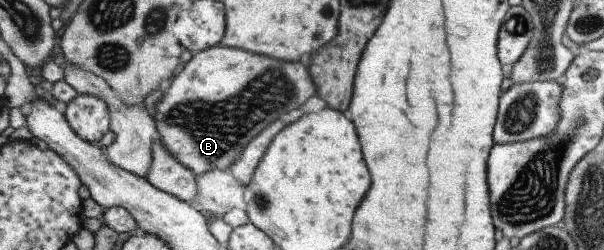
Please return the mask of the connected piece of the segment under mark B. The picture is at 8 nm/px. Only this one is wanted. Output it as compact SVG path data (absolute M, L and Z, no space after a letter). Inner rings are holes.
M215 45L192 55L183 69L164 84L163 96L153 106L156 138L194 175L215 168L227 170L243 150L243 144L253 140L283 112L297 108L311 96L316 96L315 86L301 62L275 62Z

